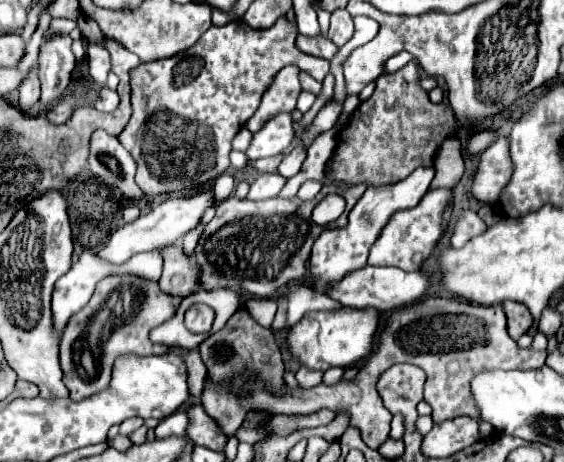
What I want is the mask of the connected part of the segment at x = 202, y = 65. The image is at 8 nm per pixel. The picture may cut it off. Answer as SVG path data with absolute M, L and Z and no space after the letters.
M280 18L272 28L256 30L244 20L234 20L226 26L210 26L202 38L186 52L174 54L170 58L140 64L132 70L132 118L122 130L118 140L132 154L138 164L136 184L150 198L180 192L184 188L202 186L216 180L230 166L230 142L234 134L248 122L248 118L258 110L262 92L270 88L274 76L288 64L298 66L308 72L314 80L322 82L330 72L330 62L304 54L296 48L296 28Z

